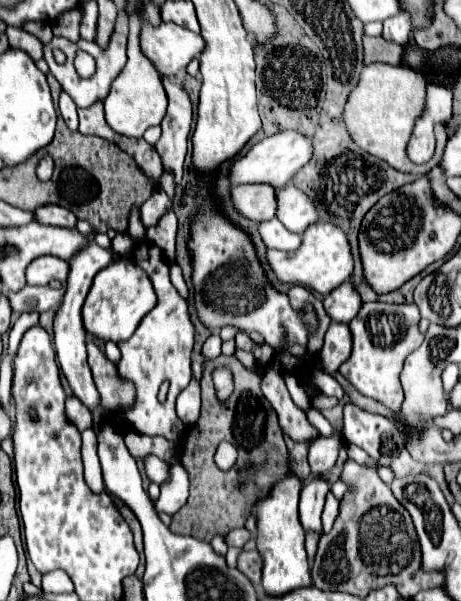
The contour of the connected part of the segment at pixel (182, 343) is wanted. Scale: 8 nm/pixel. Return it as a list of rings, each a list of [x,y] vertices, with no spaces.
[[[147,238],[139,240],[133,248],[133,260],[149,274],[153,288],[157,292],[157,306],[141,320],[134,334],[126,341],[119,342],[118,348],[121,350],[121,360],[117,362],[117,374],[123,380],[129,380],[135,384],[135,404],[131,408],[117,408],[115,414],[107,414],[109,422],[113,424],[113,428],[117,430],[129,430],[129,426],[135,432],[147,434],[147,436],[163,436],[167,440],[179,440],[183,436],[183,422],[179,420],[177,412],[175,412],[175,400],[179,396],[181,390],[185,390],[193,378],[191,372],[191,350],[193,350],[193,336],[195,336],[195,328],[189,320],[189,312],[187,312],[187,300],[177,292],[177,288],[171,284],[169,280],[169,262],[165,260],[163,252]]]

